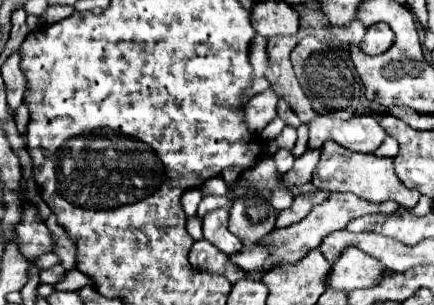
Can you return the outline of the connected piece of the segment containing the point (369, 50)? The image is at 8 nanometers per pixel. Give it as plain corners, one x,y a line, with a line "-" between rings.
374,23
366,29
364,39
360,41
360,49
366,55
380,55
386,49
390,49
390,45
394,43
394,33
386,23

